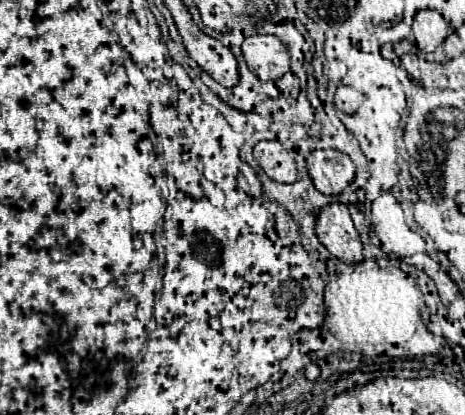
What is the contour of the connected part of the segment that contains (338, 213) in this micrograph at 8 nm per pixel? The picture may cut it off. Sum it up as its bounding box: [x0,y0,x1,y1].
[317,202,363,264]

